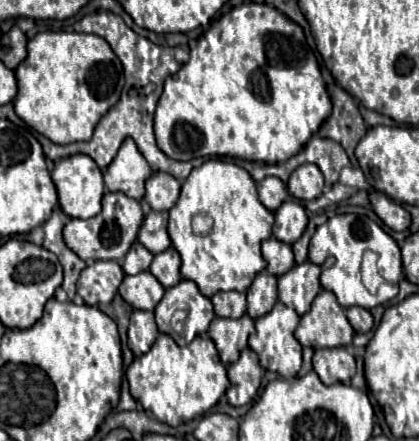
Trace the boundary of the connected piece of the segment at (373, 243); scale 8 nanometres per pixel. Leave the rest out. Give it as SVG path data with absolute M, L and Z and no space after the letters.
M341 214L341 216L329 218L323 226L317 228L317 232L311 238L309 260L323 268L321 286L331 290L343 308L361 306L371 310L377 304L381 304L379 296L371 294L361 282L361 258L365 250L373 250L379 254L379 270L387 282L395 284L403 278L403 264L401 264L401 252L397 242L377 222L373 222L367 216Z

